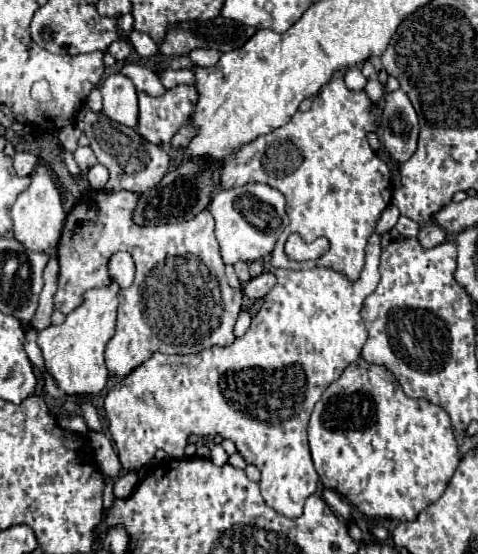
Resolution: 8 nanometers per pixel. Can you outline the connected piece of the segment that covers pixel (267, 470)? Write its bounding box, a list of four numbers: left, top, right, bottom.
[106,233,380,517]

